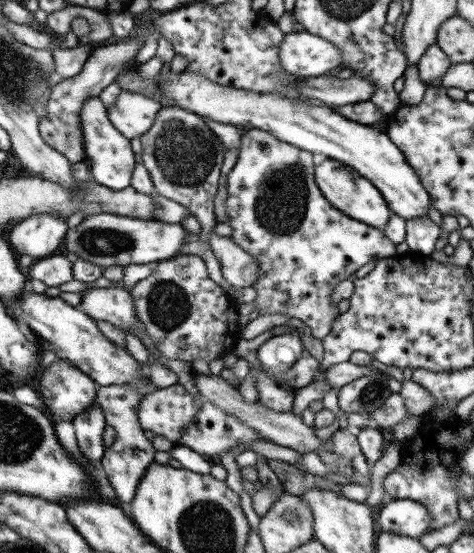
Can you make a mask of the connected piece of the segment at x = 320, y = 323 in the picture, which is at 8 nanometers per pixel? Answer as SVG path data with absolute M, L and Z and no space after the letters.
M247 127L246 132L241 134L240 144L238 146L239 152L236 162L226 174L226 198L224 198L224 214L225 223L232 228L232 233L229 235L229 239L239 246L246 254L249 254L256 264L258 264L258 278L254 281L254 292L256 298L254 298L254 312L257 316L282 314L289 316L289 318L296 318L296 320L302 321L312 332L311 338L321 340L326 337L326 334L330 333L330 325L332 320L339 315L337 308L330 303L330 295L336 287L336 284L347 280L348 277L355 273L361 266L372 260L378 260L382 258L390 258L396 256L394 254L394 244L385 237L382 230L365 225L363 222L358 222L345 214L342 211L336 210L325 198L322 196L320 189L316 186L313 177L312 153L300 150L298 147L292 146L286 142L282 142L272 135L263 134L258 132L257 129Z

